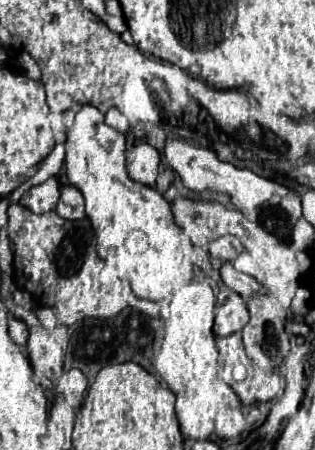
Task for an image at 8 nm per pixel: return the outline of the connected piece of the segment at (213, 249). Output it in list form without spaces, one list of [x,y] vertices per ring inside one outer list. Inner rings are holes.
[[[221,236],[209,242],[209,254],[223,262],[233,262],[243,250],[243,244],[235,236]]]

